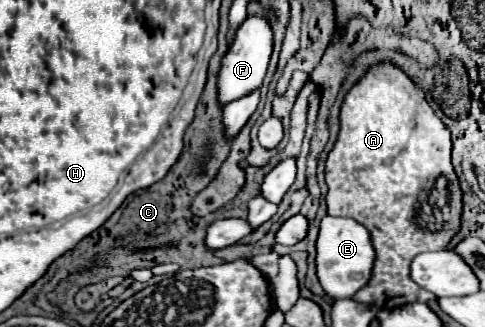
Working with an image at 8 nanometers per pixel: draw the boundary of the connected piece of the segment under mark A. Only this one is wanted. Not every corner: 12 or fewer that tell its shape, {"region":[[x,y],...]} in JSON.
{"region":[[392,61],[340,107],[328,215],[376,249],[356,295],[378,309],[434,295],[420,253],[460,229],[450,131]]}

